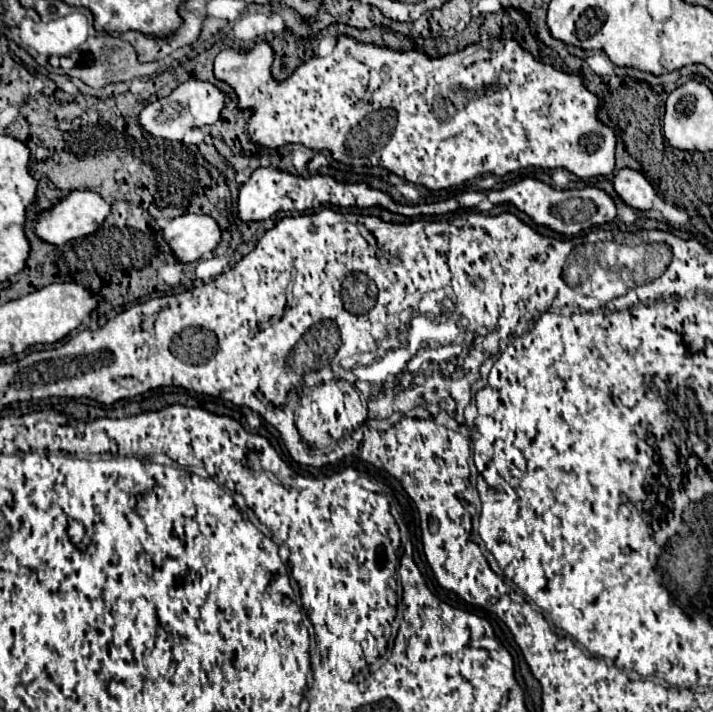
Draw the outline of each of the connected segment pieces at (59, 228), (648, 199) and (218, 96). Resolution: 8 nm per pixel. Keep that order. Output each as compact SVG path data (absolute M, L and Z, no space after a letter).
M90 190L70 192L70 196L64 198L58 206L54 206L38 216L36 234L50 244L56 244L56 246L66 244L70 240L96 232L102 226L102 222L106 220L106 216L110 214L110 208L112 208L110 202L106 202L98 192L90 192Z
M622 168L614 178L614 190L620 194L620 198L636 208L636 210L650 210L652 202L656 198L654 186L648 182L648 178L632 168Z
M190 78L184 84L180 84L170 96L156 100L154 104L148 104L140 116L138 122L146 132L158 138L168 138L168 140L182 140L184 134L194 128L194 126L204 126L204 124L214 124L220 120L222 110L226 108L228 96L214 86L212 82L204 82L198 78Z

